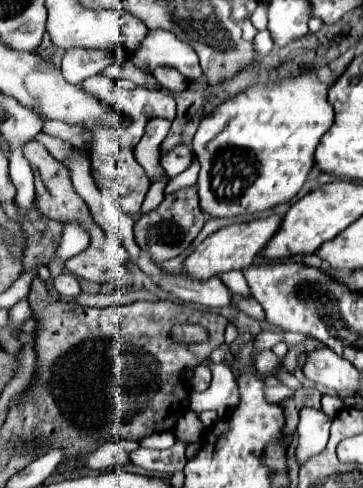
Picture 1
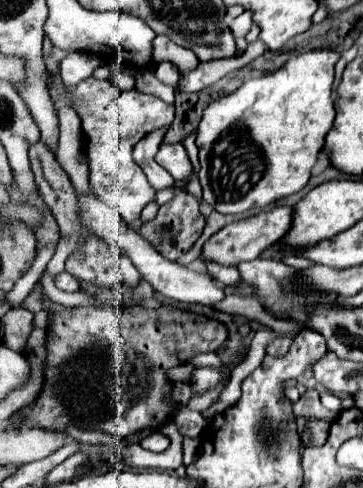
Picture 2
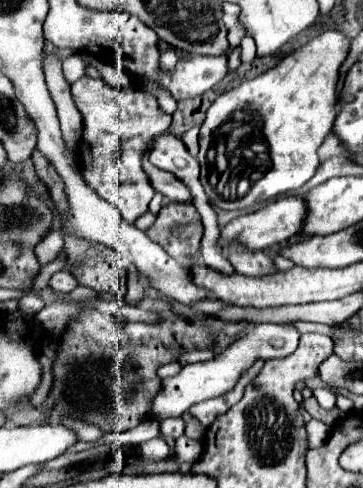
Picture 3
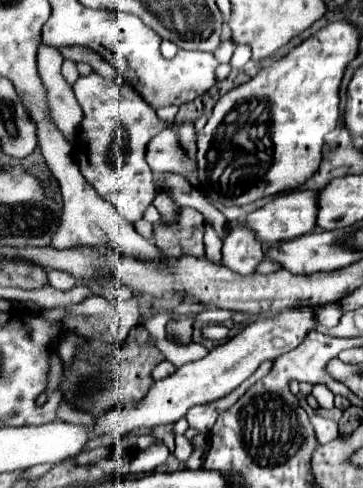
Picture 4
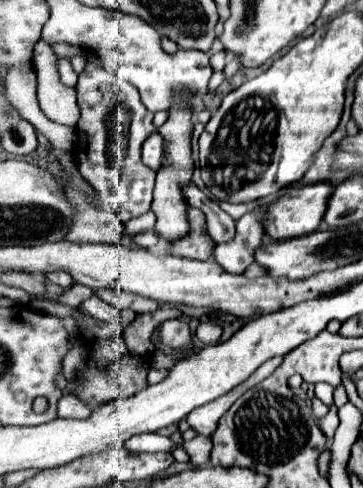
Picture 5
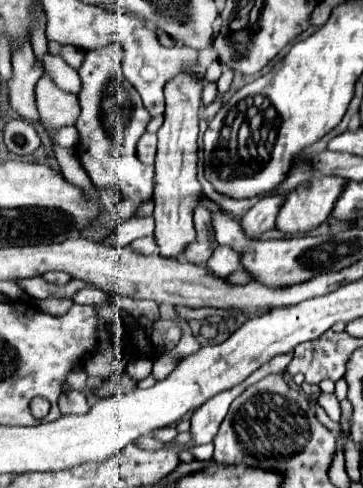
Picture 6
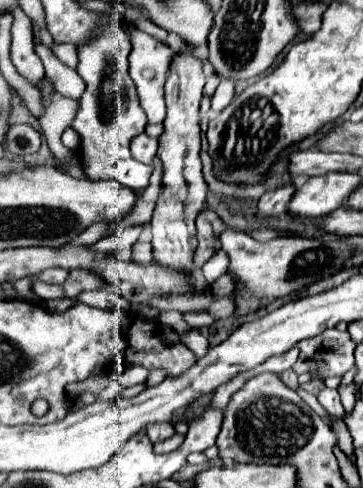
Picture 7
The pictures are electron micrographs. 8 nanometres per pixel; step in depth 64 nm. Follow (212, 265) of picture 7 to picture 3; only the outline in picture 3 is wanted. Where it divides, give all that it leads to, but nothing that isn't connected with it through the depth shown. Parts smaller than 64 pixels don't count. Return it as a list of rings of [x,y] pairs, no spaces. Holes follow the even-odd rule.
[[[240,244],[228,248],[228,260],[232,268],[244,276],[264,276],[274,272],[272,260],[264,252],[248,252],[248,248],[240,248]]]

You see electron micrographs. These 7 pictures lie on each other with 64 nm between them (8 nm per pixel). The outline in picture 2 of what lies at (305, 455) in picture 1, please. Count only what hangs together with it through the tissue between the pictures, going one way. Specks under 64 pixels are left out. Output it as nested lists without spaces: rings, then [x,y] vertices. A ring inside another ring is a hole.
[[[308,418],[308,426],[312,430],[312,444],[314,446],[322,446],[326,442],[326,432],[330,428],[328,422],[324,420],[316,420],[316,418]]]

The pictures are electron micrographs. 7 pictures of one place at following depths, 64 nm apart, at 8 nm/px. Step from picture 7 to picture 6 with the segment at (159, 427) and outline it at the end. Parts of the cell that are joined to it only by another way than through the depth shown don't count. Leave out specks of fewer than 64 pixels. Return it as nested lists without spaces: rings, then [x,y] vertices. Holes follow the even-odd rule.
[[[166,426],[166,428],[156,428],[154,430],[154,438],[160,442],[172,442],[176,438],[178,430],[174,426]]]

